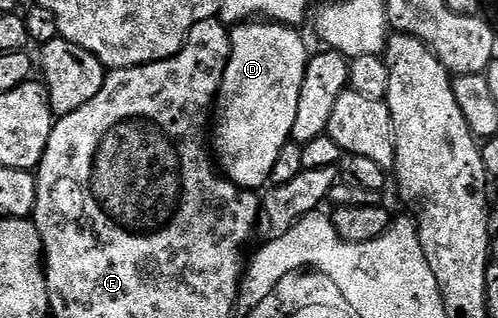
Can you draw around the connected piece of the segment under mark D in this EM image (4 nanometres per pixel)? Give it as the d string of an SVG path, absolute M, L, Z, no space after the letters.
M249 20L231 31L232 51L214 107L214 158L224 177L241 190L256 192L259 186L269 185L279 153L291 139L298 96L310 57L310 50L304 47L299 33L299 29L271 20Z

